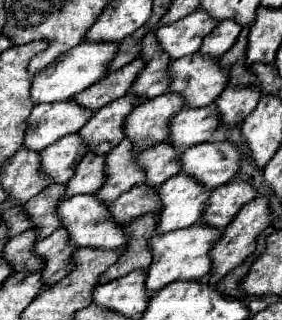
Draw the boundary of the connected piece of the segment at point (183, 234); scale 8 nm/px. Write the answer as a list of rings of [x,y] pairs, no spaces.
[[[196,223],[196,225],[186,227],[186,229],[154,235],[152,241],[150,241],[150,247],[152,247],[152,253],[154,253],[154,261],[148,267],[148,281],[146,281],[148,291],[154,293],[154,291],[166,287],[172,281],[178,281],[178,279],[198,281],[204,275],[208,275],[210,269],[212,269],[210,249],[214,247],[214,241],[218,241],[220,235],[222,235],[220,229],[204,225],[204,223]]]

